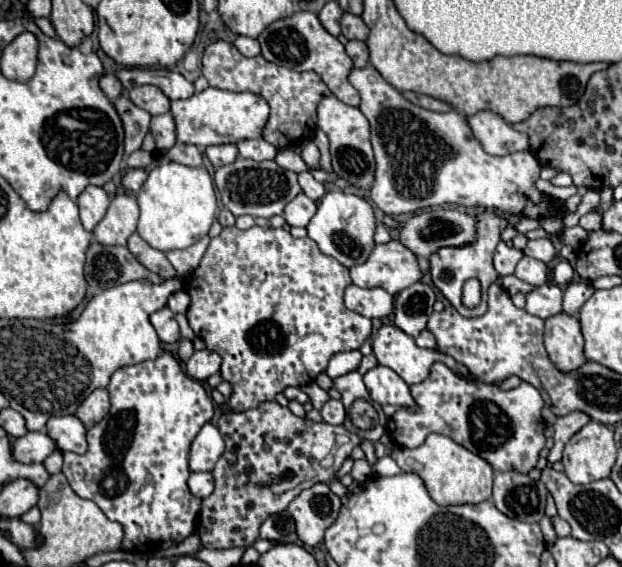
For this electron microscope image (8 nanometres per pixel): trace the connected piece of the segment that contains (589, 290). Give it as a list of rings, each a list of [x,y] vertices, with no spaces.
[[[587,281],[569,283],[563,293],[563,311],[567,315],[577,315],[577,311],[583,307],[583,303],[593,295],[593,285]]]

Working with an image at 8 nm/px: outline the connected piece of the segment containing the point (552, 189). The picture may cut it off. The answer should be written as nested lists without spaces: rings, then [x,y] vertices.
[[[543,179],[537,181],[537,189],[543,191],[545,195],[553,197],[553,199],[563,199],[563,201],[569,199],[569,197],[573,197],[577,193],[575,185],[573,187],[557,187],[557,185],[551,185],[549,181],[543,181]]]

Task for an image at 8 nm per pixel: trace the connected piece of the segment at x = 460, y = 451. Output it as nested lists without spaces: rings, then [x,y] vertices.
[[[431,433],[421,447],[405,449],[395,447],[391,451],[391,457],[397,461],[397,465],[405,473],[415,473],[423,479],[431,499],[439,505],[463,505],[463,503],[481,503],[491,499],[491,487],[493,487],[493,467],[481,459],[479,455],[473,455],[469,449],[461,447],[457,441],[449,439],[447,435]]]

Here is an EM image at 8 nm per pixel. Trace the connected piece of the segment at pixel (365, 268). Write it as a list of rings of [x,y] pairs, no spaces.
[[[395,239],[375,245],[369,259],[361,265],[353,265],[349,271],[357,287],[383,287],[391,295],[423,279],[417,257]]]

